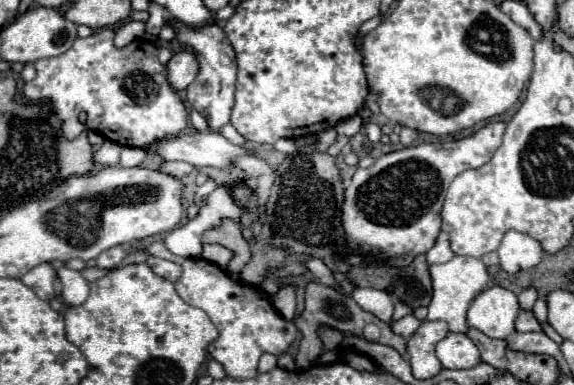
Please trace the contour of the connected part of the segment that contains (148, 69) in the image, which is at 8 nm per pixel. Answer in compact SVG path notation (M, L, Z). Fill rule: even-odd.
M101 29L99 33L93 33L85 39L77 39L73 47L59 57L35 61L37 75L33 81L25 83L23 97L29 101L37 101L37 99L51 101L53 111L59 115L59 121L63 123L61 125L63 137L69 141L79 137L83 131L95 131L119 145L147 149L153 141L173 137L179 131L183 131L187 125L187 111L181 97L171 89L165 75L165 67L157 59L159 49L151 41L147 43L143 39L137 39L121 49L115 47L113 37L115 37L113 29ZM81 113L87 115L87 121L79 121Z

